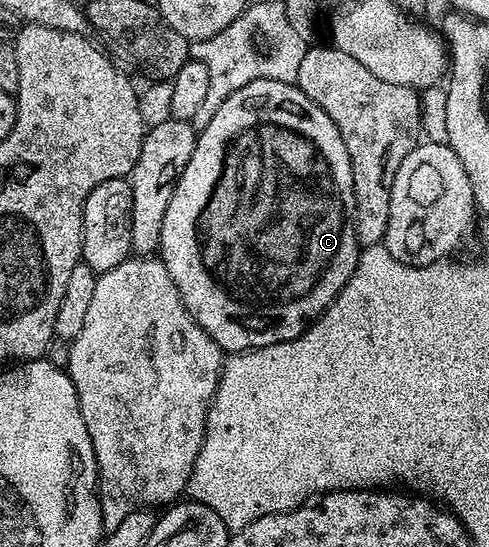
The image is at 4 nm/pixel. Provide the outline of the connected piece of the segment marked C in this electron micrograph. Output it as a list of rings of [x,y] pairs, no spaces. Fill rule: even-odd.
[[[258,80],[249,82],[249,86],[241,86],[225,102],[221,102],[221,110],[213,114],[209,126],[195,137],[193,158],[189,158],[189,166],[181,174],[177,186],[173,190],[173,198],[169,198],[169,210],[165,210],[165,222],[161,222],[161,242],[158,255],[165,270],[169,270],[169,278],[177,286],[181,294],[181,302],[189,310],[189,314],[217,342],[224,353],[248,352],[251,348],[273,346],[277,342],[289,342],[297,338],[311,327],[316,318],[341,294],[345,282],[353,274],[359,261],[361,245],[355,233],[355,195],[353,194],[353,170],[349,166],[349,154],[345,150],[345,142],[341,142],[341,134],[337,126],[312,102],[295,84],[286,84],[276,80]]]

